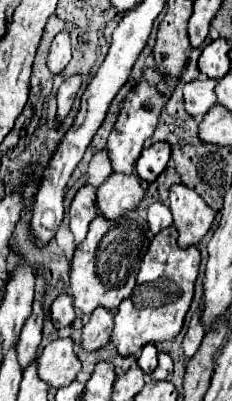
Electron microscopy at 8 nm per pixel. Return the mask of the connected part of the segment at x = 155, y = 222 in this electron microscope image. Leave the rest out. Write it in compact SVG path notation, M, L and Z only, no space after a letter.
M155 202L147 208L147 224L153 234L157 232L159 234L149 244L149 250L141 262L137 284L131 296L121 302L115 314L115 328L111 334L111 342L115 344L121 356L139 356L141 348L147 342L173 340L179 334L185 314L189 310L189 304L193 300L193 284L197 280L199 262L201 262L197 247L179 248L177 246L177 238L175 238L177 234L173 232L173 226L171 226L173 216L165 204Z

